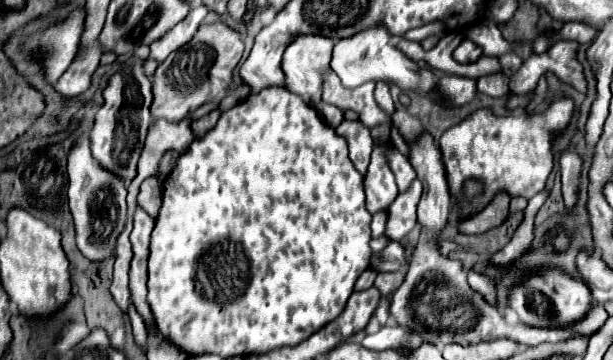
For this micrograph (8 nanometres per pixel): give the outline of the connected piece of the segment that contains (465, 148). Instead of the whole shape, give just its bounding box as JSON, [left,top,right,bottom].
[439,100,573,218]

